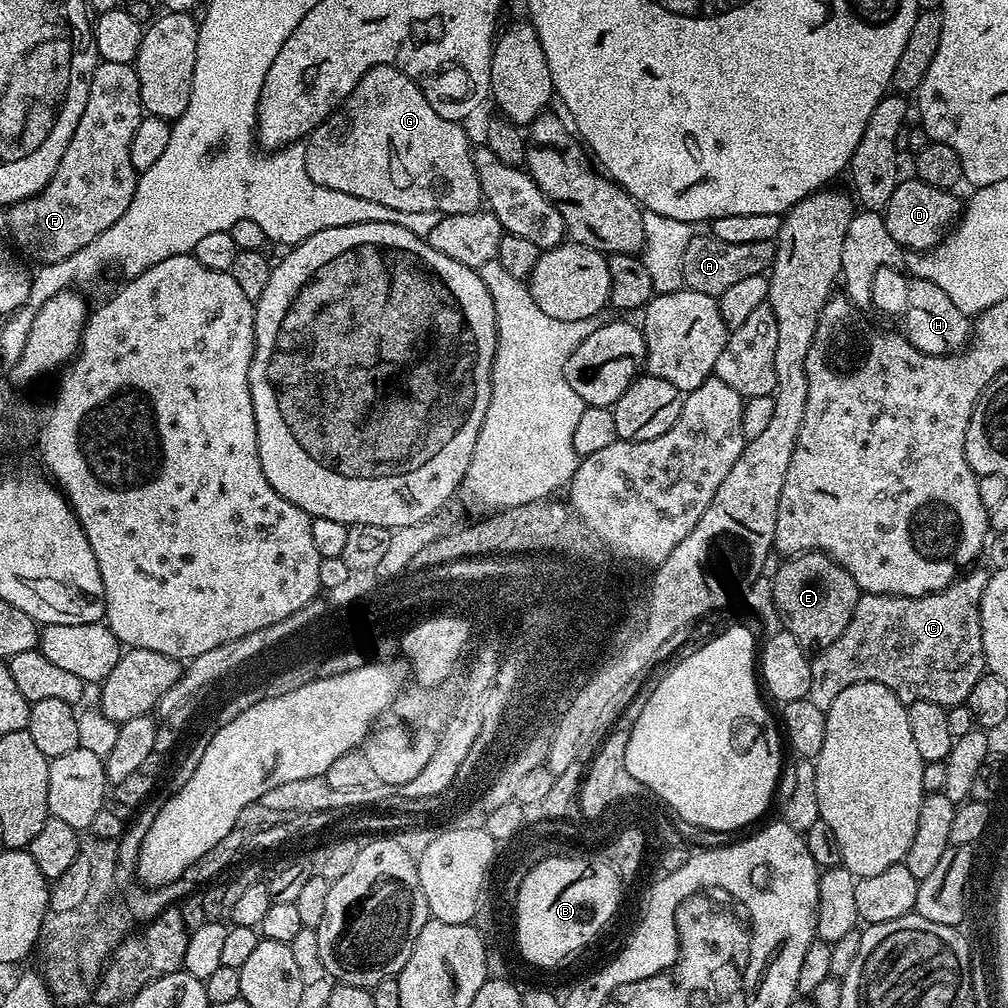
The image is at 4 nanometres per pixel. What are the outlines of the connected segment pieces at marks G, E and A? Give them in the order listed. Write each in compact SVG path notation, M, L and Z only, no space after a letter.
M379 64L370 70L366 70L366 74L362 74L362 78L354 86L354 90L347 96L336 111L331 112L324 121L315 128L306 137L304 144L304 153L306 154L306 174L310 174L310 178L318 186L329 188L330 190L338 190L342 194L354 194L354 198L362 198L366 202L378 202L378 206L390 206L390 210L410 210L411 212L438 212L453 216L459 212L474 212L481 207L482 197L480 195L480 183L478 182L478 174L476 167L472 161L473 145L468 144L468 136L464 133L465 125L463 123L447 120L442 118L442 114L438 114L438 110L434 110L434 106L430 106L428 95L424 93L423 88L419 88L413 80L407 76L399 68L392 64Z
M804 552L783 561L784 565L771 577L774 606L780 615L783 631L794 634L805 650L830 646L834 638L850 626L854 606L861 596L854 578L825 552Z
M698 234L686 246L686 254L682 254L682 274L684 275L684 287L719 297L729 286L742 282L742 278L754 278L765 275L771 269L776 254L776 245L773 241L766 242L722 242L711 234Z

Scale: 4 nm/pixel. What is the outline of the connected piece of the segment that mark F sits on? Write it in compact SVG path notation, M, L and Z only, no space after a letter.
M122 62L97 63L88 82L88 97L82 118L78 118L78 126L66 146L66 154L62 154L62 162L58 162L58 170L54 170L50 182L39 194L19 200L7 209L6 232L12 235L11 243L25 257L33 256L40 264L62 262L62 258L78 254L82 246L90 246L98 234L110 230L110 226L126 214L126 206L130 206L130 198L134 198L138 179L137 170L130 160L131 139L141 117L140 87L135 67Z

